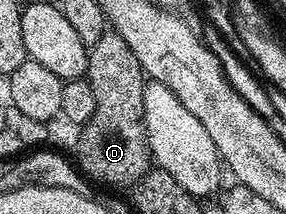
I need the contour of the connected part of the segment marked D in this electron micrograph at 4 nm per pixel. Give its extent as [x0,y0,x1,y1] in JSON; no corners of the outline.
[78,29,153,187]

